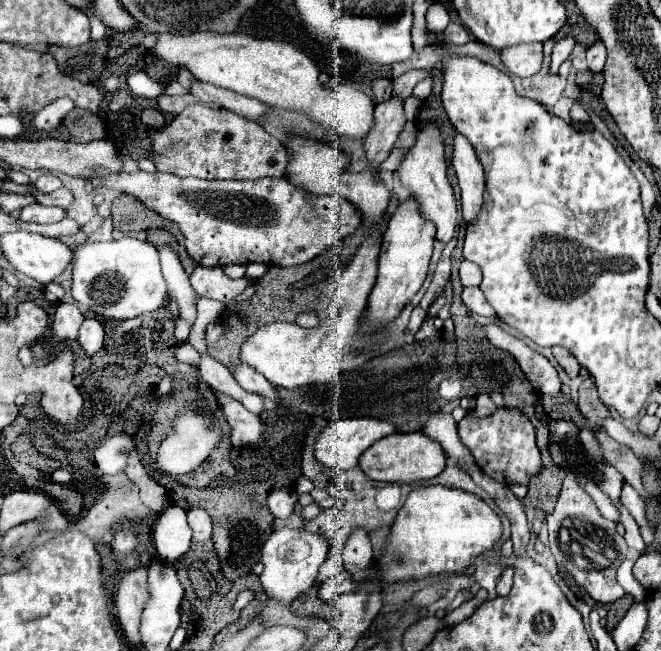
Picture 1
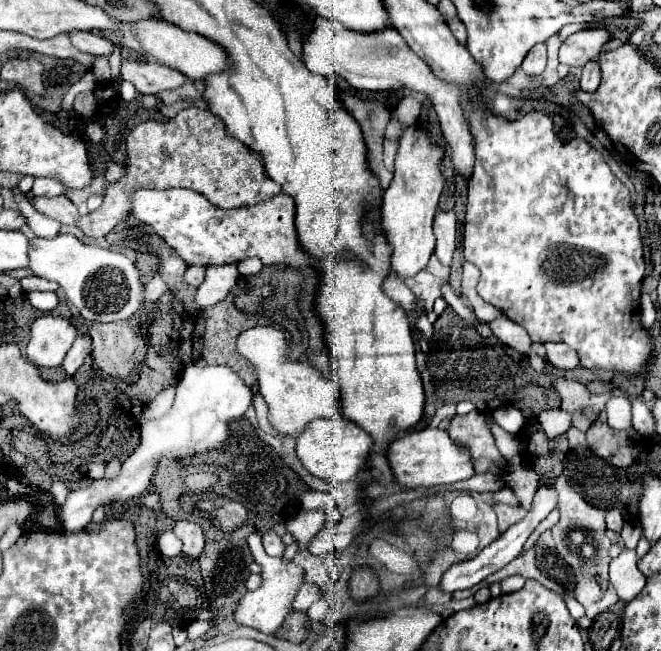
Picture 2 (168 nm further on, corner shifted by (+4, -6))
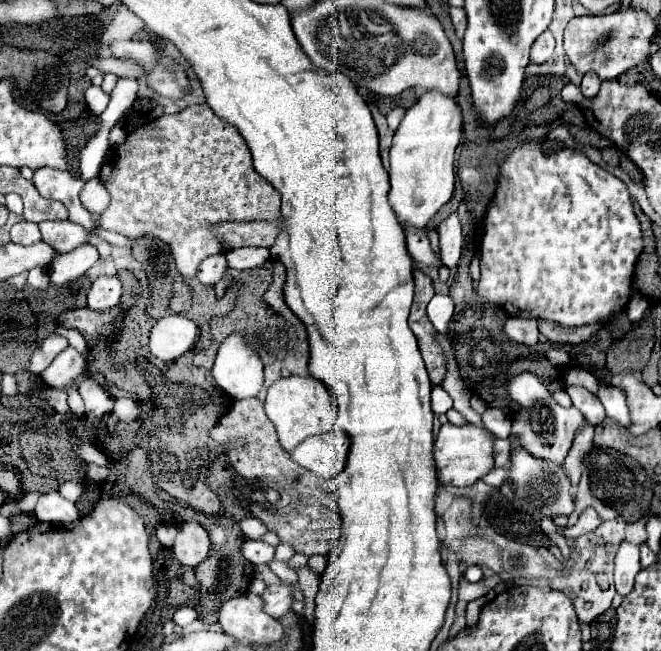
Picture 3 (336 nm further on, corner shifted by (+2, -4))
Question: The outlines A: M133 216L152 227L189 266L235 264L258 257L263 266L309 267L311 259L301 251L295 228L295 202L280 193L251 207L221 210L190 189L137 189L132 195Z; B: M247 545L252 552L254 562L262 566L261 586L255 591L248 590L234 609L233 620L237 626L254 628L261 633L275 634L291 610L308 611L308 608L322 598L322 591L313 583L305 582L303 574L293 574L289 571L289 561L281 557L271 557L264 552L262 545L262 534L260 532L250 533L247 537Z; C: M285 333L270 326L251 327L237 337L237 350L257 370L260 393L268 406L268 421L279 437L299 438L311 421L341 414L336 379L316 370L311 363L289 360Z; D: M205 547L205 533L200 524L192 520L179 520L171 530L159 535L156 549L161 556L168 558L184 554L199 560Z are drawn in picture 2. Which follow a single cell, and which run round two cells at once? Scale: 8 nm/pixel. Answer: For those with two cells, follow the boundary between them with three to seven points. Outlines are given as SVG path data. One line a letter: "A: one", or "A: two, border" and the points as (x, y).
A: one
B: two, border (305, 582), (295, 591), (290, 603), (291, 609)
C: one
D: two, border (172, 529), (182, 543), (182, 553)

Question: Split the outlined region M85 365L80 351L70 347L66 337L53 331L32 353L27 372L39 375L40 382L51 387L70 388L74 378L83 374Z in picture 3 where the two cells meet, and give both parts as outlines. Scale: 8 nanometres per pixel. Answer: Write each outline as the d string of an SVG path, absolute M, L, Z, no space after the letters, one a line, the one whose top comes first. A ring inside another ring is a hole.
M54 331L49 333L32 353L27 372L32 372L40 376L42 371L49 367L58 354L62 353L69 346L70 343L66 337L62 337L62 335Z
M67 347L52 361L48 368L40 374L40 382L51 387L72 387L75 377L83 374L86 361L80 351L74 347Z

